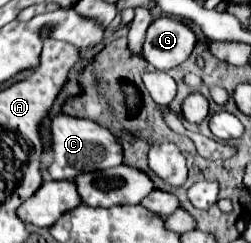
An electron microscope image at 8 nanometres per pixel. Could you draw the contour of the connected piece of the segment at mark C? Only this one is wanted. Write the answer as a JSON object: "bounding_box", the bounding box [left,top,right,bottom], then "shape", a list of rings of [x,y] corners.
{"bounding_box":[49,113,123,179],"shape":[[[59,113],[51,117],[49,127],[51,127],[51,151],[53,151],[53,161],[49,165],[51,179],[73,179],[81,171],[99,171],[99,169],[121,165],[123,161],[121,143],[109,133],[109,129],[89,119],[77,119]]]}

